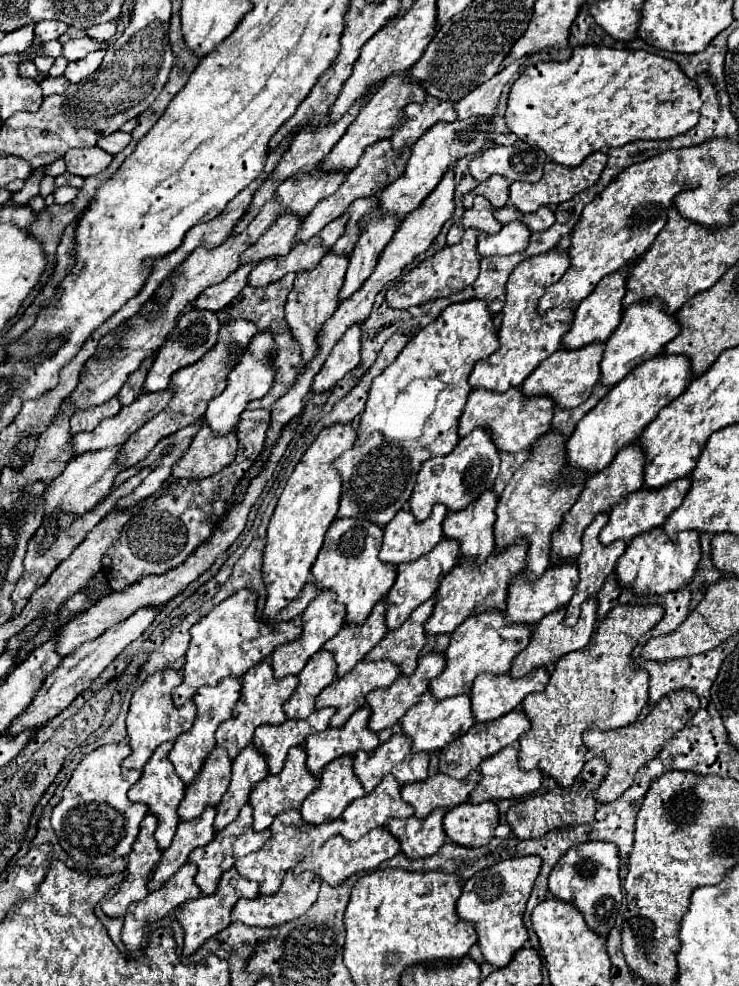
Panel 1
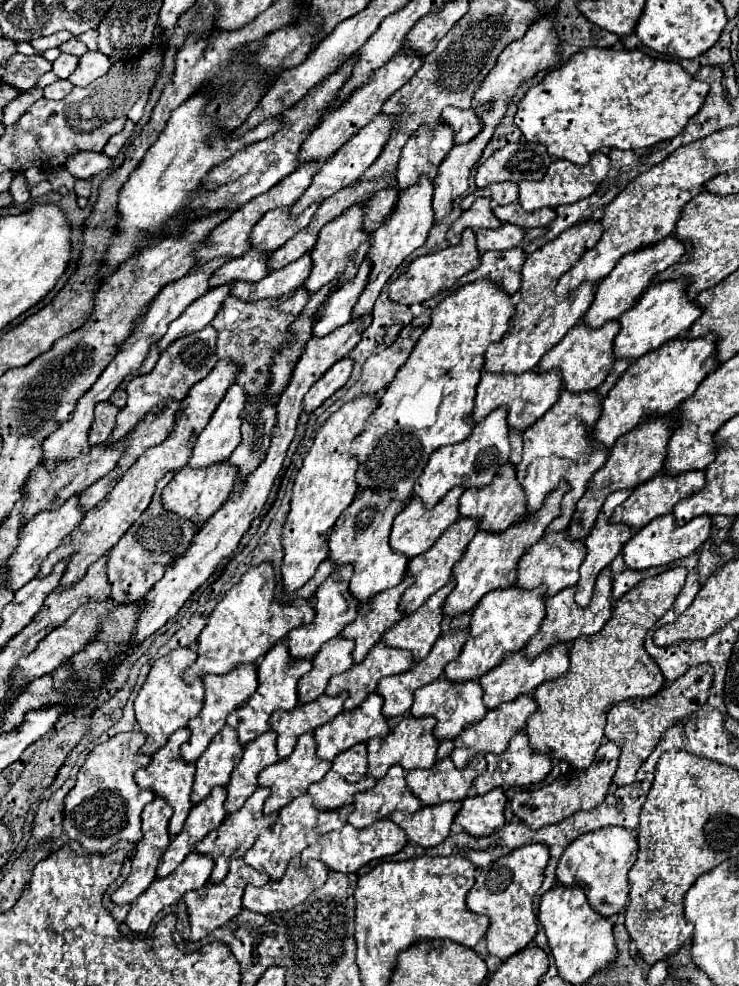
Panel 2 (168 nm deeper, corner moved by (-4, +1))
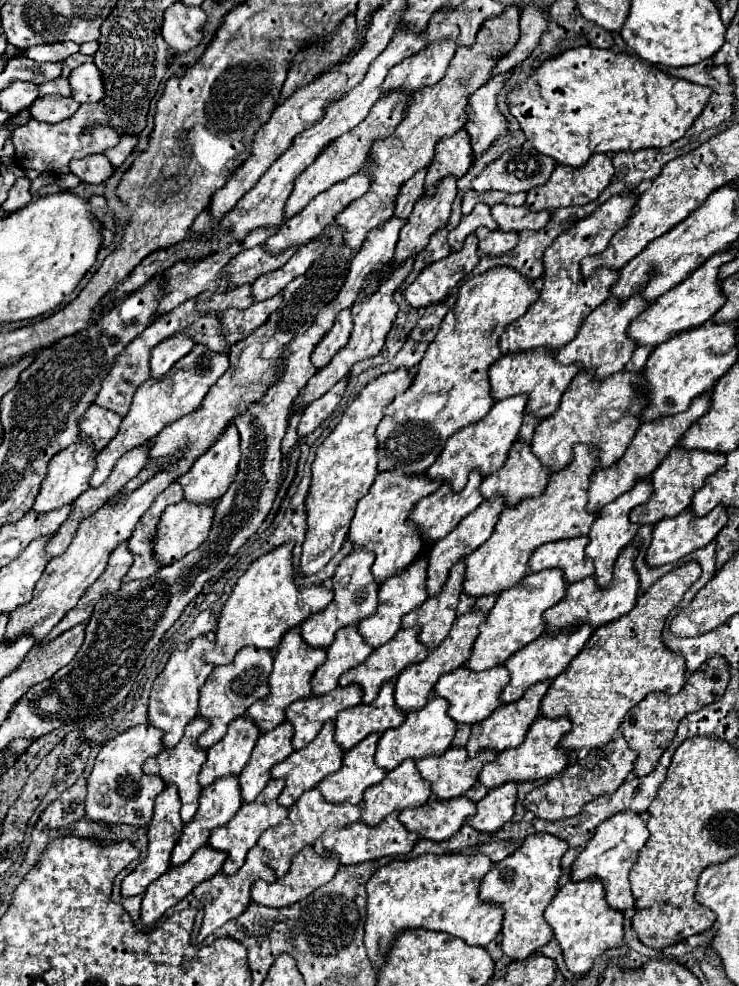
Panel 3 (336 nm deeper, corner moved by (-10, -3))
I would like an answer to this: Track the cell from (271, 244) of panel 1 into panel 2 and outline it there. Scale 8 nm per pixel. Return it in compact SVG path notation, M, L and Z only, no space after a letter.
M248 250L242 258L228 260L218 268L210 280L210 288L218 288L220 284L234 284L234 282L256 282L262 280L268 272L268 254L260 254L256 250Z

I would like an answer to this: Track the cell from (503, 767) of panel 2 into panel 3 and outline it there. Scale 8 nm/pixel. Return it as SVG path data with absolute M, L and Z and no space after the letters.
M538 716L534 720L534 724L530 726L524 742L518 748L498 752L496 760L486 764L478 782L484 784L486 788L498 788L506 782L536 782L536 780L546 780L550 776L556 776L566 766L566 750L562 750L558 746L558 742L560 742L562 734L566 734L566 730L570 730L570 722L566 718L548 720L548 718Z

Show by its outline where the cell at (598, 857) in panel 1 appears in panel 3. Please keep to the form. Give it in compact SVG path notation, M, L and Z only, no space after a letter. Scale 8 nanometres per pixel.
M634 812L614 814L612 818L604 820L596 828L596 834L588 840L582 854L574 860L572 870L570 870L570 878L574 882L582 882L582 880L602 882L604 892L606 892L606 902L612 910L624 912L628 908L634 908L634 896L630 890L628 872L636 864L638 854L640 854L642 846L646 844L646 840L648 840L648 828L646 828L642 816L638 816Z

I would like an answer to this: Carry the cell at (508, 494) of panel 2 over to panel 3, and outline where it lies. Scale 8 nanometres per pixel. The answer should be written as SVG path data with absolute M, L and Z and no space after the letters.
M514 442L506 464L486 476L480 484L480 494L488 500L492 496L504 496L506 506L516 506L524 498L538 498L546 490L548 474L540 460L532 454L524 442Z

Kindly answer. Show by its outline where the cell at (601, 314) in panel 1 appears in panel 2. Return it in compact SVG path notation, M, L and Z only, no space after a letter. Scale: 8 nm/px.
M674 234L666 236L664 240L660 240L656 246L646 246L642 250L636 250L632 254L622 256L622 260L614 266L614 270L598 284L596 288L596 296L594 302L590 306L590 310L584 314L584 322L590 328L600 328L604 322L610 320L618 320L628 308L632 308L632 304L644 294L644 290L652 284L652 276L656 276L656 272L664 272L664 268L672 266L676 260L682 258L684 254L684 244L680 244L676 240Z

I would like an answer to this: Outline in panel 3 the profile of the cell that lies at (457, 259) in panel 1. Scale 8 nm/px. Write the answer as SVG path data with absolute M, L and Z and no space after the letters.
M470 234L464 242L464 248L452 252L450 256L428 264L416 280L404 290L404 300L412 308L430 306L442 302L452 288L456 288L480 262L478 256L478 238Z

